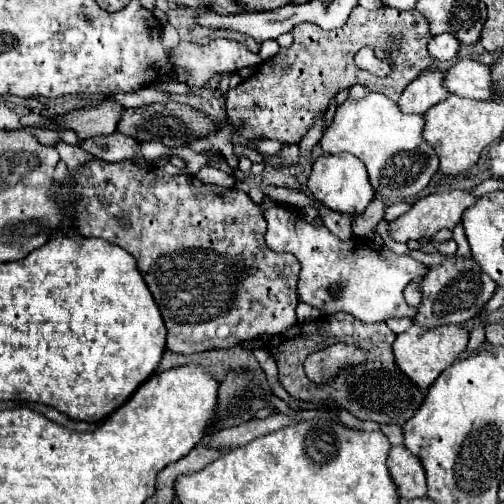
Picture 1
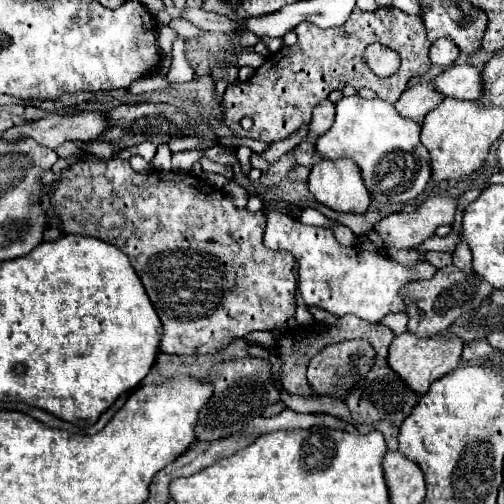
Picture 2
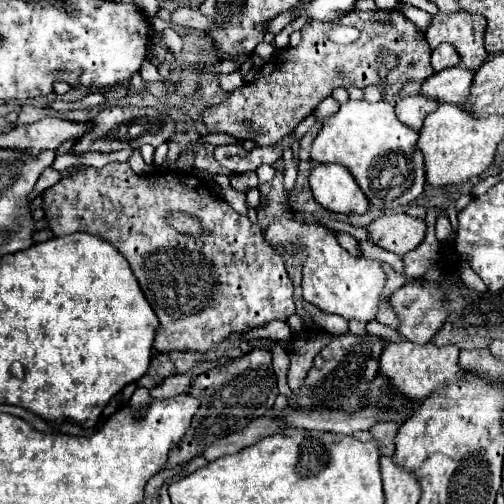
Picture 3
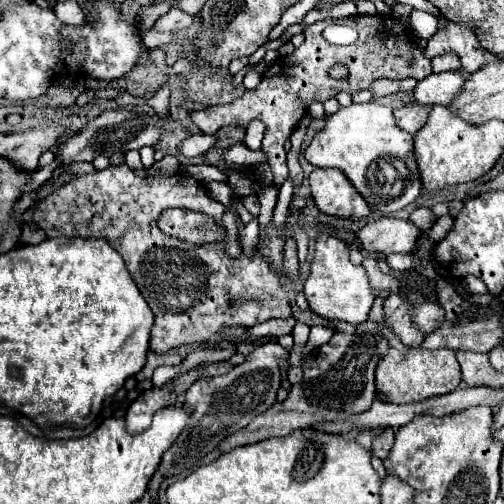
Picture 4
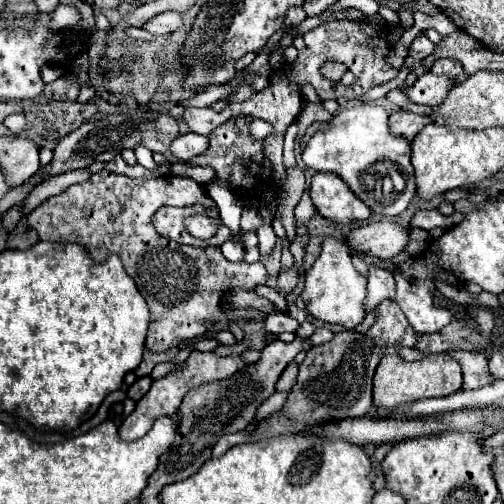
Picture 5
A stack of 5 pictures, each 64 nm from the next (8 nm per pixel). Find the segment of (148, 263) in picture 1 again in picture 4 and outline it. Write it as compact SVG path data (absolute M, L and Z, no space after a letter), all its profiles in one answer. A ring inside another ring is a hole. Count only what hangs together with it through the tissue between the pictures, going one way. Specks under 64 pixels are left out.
M126 164L108 166L64 184L38 202L32 220L48 238L60 238L62 232L68 238L78 234L82 238L102 238L124 258L128 272L154 312L150 332L152 352L164 354L182 344L208 342L226 326L250 328L264 320L288 318L292 314L282 276L260 252L256 252L254 258L242 254L234 260L226 256L224 242L196 246L164 236L156 220L166 208L188 208L212 214L222 228L224 206L210 198L204 184L184 172L140 178ZM238 296L248 298L248 302L236 304L234 298Z

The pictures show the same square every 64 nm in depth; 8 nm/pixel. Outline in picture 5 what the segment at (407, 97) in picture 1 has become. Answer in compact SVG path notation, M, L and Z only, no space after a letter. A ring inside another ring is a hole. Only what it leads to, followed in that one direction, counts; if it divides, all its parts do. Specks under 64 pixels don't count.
M396 110L394 114L390 114L388 126L390 126L392 136L400 136L400 138L406 138L410 142L430 122L432 120L424 114L412 114L406 110Z

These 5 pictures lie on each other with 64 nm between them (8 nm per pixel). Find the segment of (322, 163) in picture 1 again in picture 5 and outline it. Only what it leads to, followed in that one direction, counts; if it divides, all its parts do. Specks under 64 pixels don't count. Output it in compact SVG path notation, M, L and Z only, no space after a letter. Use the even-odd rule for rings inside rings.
M330 172L314 174L310 182L310 196L312 196L312 204L316 206L316 210L324 218L336 224L368 220L372 214L366 208L366 204L358 200L356 196L352 196L352 192L348 192L348 186L338 176L332 176Z

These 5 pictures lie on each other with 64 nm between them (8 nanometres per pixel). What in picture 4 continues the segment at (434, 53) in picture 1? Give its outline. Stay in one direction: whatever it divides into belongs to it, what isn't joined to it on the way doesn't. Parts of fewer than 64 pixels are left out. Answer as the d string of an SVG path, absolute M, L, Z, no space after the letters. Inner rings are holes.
M448 52L448 54L442 54L442 56L436 56L432 60L432 70L434 72L450 72L450 70L460 70L460 60L456 54Z

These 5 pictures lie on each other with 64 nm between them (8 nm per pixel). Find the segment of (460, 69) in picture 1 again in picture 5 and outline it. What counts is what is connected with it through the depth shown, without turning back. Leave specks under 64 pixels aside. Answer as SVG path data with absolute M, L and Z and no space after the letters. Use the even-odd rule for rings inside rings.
M426 72L424 76L418 76L412 86L408 86L406 96L414 104L424 104L424 106L436 106L444 100L444 96L450 92L454 82L446 76L436 76L432 72Z

